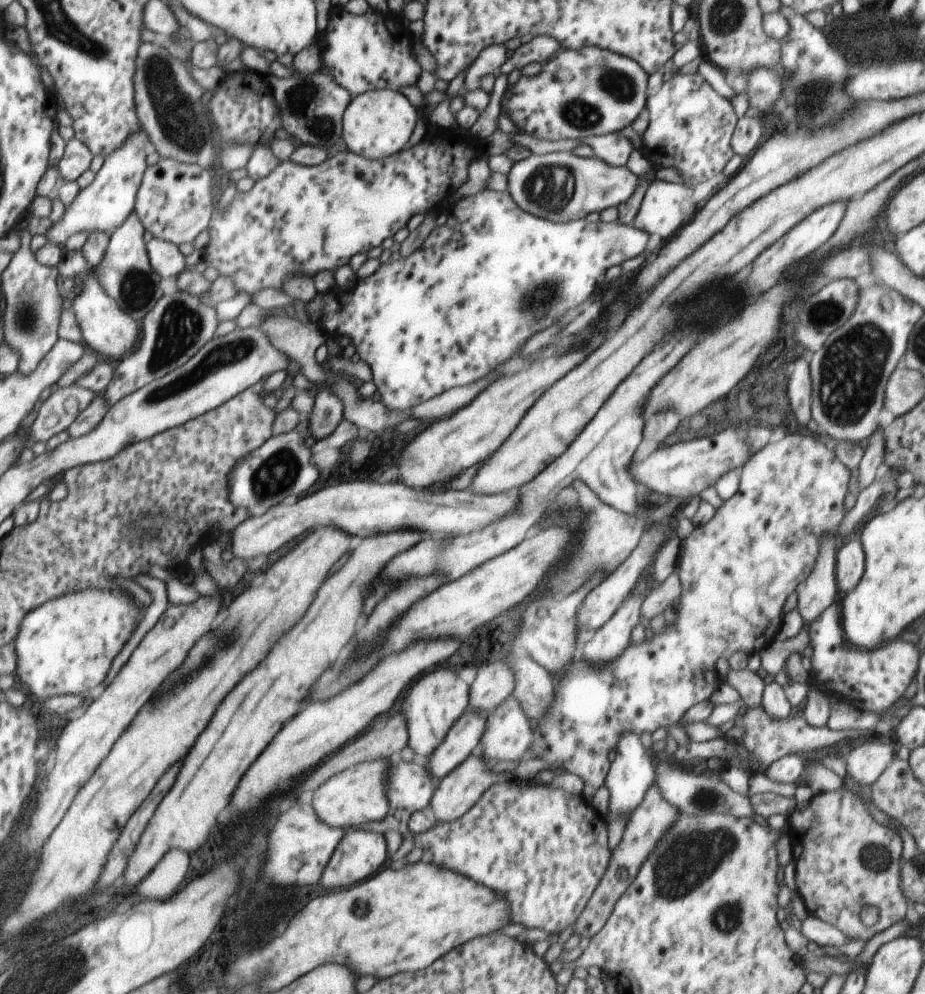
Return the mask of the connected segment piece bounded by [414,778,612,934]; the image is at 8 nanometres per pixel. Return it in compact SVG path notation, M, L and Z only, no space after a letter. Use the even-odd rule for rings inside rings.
M514 778L506 784L494 784L460 819L433 826L424 834L415 834L414 841L424 848L425 859L436 866L468 876L478 884L488 884L498 896L504 896L510 906L512 922L559 934L578 921L607 872L612 857L608 848L608 828L596 810L580 798L580 793L575 795L561 788L537 783L522 786L520 783Z

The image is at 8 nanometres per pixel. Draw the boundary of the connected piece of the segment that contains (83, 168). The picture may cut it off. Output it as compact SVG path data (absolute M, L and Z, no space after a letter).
M72 138L66 146L65 154L59 164L63 182L79 181L94 162L95 154L83 140Z

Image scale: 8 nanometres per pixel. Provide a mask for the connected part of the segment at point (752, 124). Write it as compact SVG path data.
M743 116L738 120L730 140L730 146L732 146L736 155L740 155L744 160L747 160L755 152L758 144L762 142L762 134L764 134L762 123L762 116L758 118Z

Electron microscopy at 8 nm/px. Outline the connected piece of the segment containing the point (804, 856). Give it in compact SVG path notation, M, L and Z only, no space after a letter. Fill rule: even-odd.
M846 790L822 792L812 797L804 812L795 810L788 817L789 838L793 846L796 864L796 892L802 897L810 915L835 926L850 940L869 941L875 934L890 928L892 924L906 916L906 900L900 892L900 867L902 866L902 838L890 827L881 827L870 816L868 808L862 804L860 796ZM866 908L878 908L879 920L873 926L865 926L860 920L860 912Z

